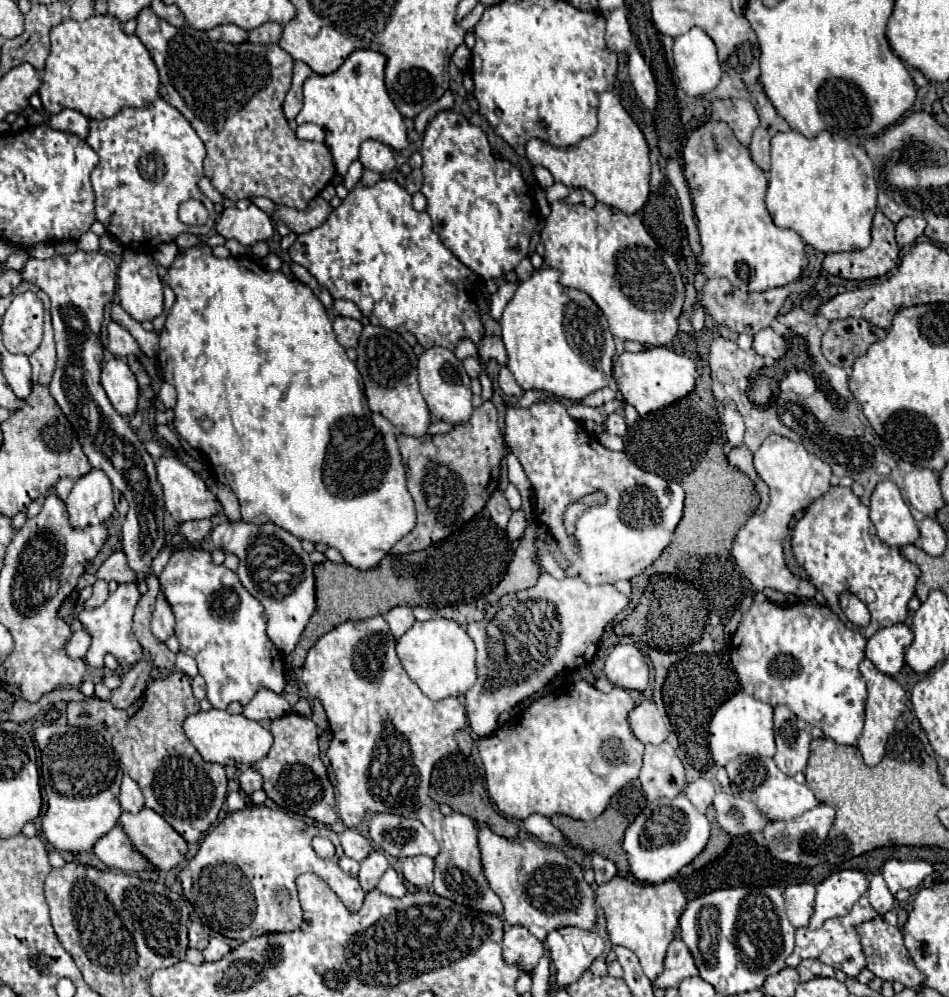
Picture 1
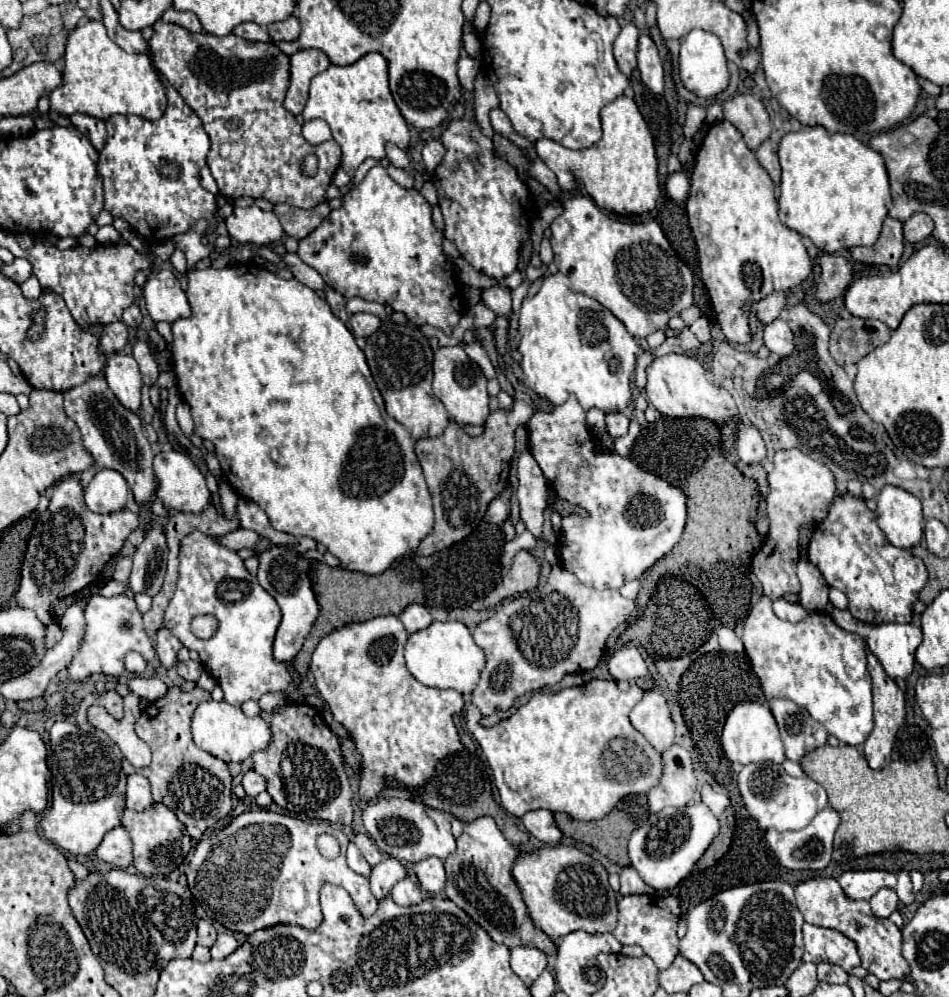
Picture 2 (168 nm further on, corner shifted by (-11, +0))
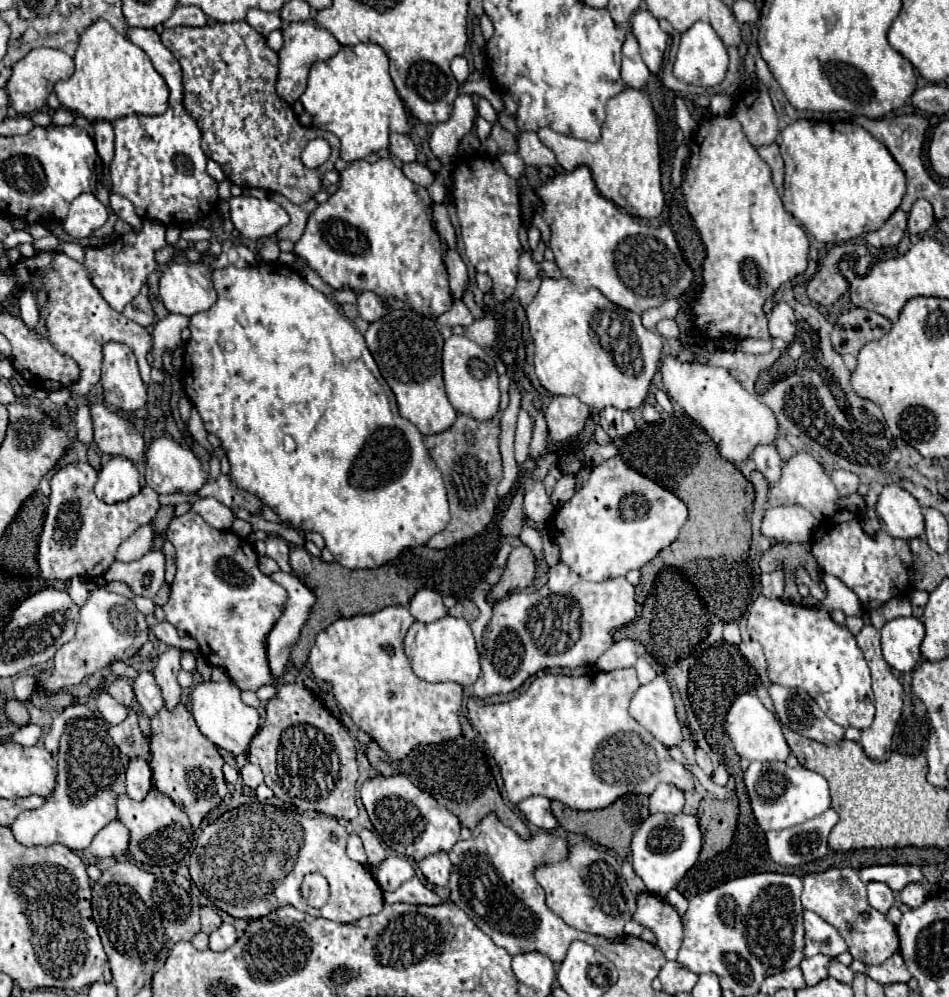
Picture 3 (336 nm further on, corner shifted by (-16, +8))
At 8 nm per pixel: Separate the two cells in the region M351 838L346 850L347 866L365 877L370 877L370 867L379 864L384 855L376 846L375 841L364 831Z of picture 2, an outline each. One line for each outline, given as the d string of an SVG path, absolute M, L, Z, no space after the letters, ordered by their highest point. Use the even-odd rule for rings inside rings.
M361 831L362 834L357 834L357 836L351 838L351 841L354 842L355 846L359 848L362 856L367 860L370 867L379 864L383 860L384 855L376 846L375 841L367 835L364 831Z
M350 841L346 850L346 861L347 866L357 872L357 874L362 874L365 877L370 877L370 864L362 856L359 848L355 846L353 841Z

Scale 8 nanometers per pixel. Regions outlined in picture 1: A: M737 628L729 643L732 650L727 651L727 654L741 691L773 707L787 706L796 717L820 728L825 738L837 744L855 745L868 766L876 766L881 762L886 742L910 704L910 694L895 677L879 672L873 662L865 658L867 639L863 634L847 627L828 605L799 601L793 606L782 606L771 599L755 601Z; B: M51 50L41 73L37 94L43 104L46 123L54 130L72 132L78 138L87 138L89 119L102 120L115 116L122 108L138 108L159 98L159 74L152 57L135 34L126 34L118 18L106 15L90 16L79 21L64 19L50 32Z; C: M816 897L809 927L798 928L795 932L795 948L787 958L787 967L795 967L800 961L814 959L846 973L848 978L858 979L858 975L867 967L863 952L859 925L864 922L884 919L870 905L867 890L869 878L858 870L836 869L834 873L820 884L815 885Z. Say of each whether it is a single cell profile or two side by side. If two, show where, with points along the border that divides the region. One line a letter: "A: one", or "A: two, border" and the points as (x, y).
A: two, border (864, 657), (858, 664), (859, 672), (866, 686), (864, 723), (855, 744)
B: two, border (47, 116), (57, 113), (61, 109), (70, 108), (77, 109), (88, 119)
C: two, border (866, 894), (864, 893), (843, 915), (830, 917), (816, 929), (808, 929)

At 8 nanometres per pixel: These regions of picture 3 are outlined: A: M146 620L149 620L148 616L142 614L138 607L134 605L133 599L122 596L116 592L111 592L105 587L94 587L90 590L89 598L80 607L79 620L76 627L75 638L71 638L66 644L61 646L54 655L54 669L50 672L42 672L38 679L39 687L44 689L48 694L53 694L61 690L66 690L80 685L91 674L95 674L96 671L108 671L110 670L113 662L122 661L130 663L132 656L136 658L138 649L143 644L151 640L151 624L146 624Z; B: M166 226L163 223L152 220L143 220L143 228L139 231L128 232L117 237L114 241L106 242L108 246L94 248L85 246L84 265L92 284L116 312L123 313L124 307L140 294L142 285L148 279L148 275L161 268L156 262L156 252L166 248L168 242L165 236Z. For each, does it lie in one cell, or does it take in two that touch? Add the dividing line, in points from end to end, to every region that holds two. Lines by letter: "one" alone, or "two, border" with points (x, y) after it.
A: one
B: one

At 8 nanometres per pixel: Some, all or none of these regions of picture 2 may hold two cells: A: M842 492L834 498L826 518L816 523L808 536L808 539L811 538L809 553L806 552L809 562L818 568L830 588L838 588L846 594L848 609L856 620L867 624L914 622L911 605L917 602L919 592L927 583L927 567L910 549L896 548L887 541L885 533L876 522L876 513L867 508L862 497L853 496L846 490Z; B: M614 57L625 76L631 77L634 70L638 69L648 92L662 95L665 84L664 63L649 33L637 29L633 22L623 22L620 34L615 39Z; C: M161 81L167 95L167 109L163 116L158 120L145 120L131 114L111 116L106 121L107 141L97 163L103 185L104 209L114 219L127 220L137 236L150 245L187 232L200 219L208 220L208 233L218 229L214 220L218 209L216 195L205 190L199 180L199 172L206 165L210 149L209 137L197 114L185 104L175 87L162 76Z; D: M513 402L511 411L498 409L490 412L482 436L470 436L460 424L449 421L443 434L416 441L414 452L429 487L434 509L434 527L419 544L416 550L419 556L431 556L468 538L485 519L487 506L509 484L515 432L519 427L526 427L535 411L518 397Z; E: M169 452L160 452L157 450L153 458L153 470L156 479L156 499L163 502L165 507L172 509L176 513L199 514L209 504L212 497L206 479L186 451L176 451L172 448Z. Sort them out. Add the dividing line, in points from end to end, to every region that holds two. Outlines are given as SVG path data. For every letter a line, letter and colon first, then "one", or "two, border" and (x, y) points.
A: one
B: two, border (641, 30), (638, 33), (635, 53), (638, 68)
C: one
D: one
E: one

